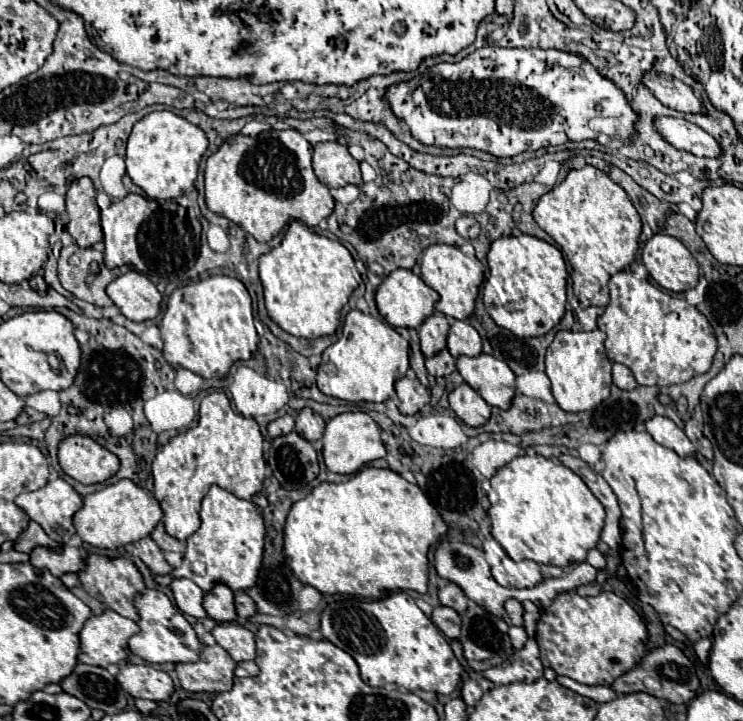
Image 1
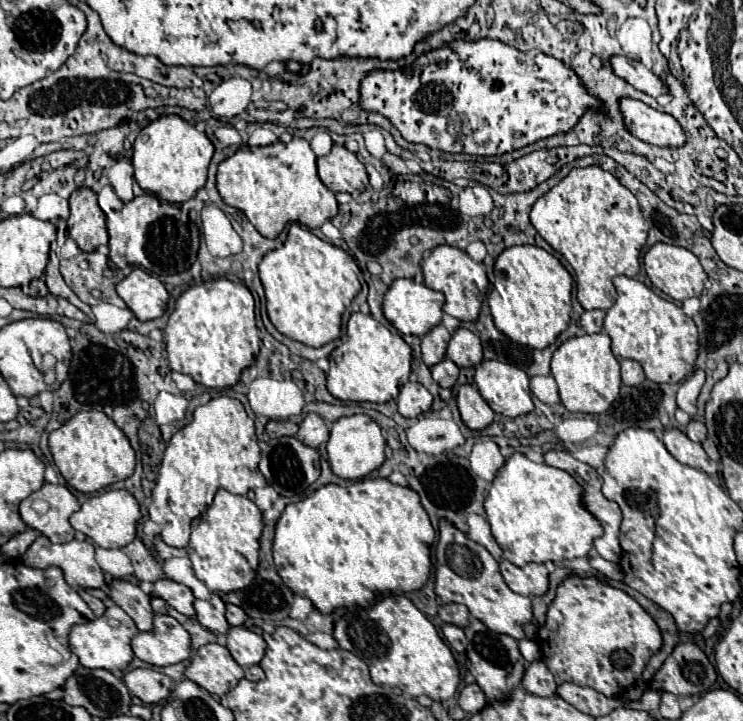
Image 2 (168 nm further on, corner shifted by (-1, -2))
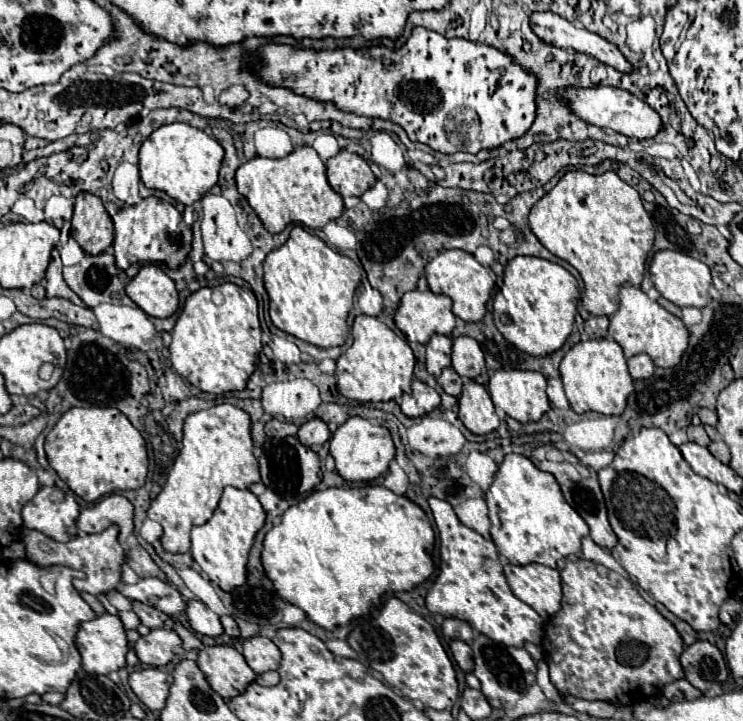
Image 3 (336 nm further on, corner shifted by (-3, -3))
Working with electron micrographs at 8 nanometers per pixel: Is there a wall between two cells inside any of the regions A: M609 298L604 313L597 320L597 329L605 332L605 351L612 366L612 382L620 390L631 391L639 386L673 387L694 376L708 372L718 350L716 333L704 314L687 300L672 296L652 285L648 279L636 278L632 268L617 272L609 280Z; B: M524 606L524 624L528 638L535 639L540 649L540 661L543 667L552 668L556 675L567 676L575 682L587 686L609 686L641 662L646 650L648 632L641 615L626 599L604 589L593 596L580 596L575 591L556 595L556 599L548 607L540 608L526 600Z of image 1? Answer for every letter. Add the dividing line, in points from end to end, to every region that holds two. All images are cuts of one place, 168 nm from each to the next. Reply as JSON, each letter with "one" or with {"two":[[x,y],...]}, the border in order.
{"A":{"two":[[611,363],[622,363],[631,372],[637,384]]},"B":{"two":[[542,608],[535,624],[535,638]]}}

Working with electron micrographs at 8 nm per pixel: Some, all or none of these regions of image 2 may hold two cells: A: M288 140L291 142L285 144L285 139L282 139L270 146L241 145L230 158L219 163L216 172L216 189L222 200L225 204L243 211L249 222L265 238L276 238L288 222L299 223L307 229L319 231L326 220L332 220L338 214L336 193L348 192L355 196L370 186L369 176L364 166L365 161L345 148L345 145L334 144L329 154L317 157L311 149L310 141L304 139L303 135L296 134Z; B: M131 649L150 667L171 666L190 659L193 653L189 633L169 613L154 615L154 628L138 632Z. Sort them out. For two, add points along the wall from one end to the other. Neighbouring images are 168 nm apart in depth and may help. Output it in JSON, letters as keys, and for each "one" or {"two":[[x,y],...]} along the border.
{"A":{"two":[[317,157],[315,161],[317,175],[335,193]]},"B":"one"}

